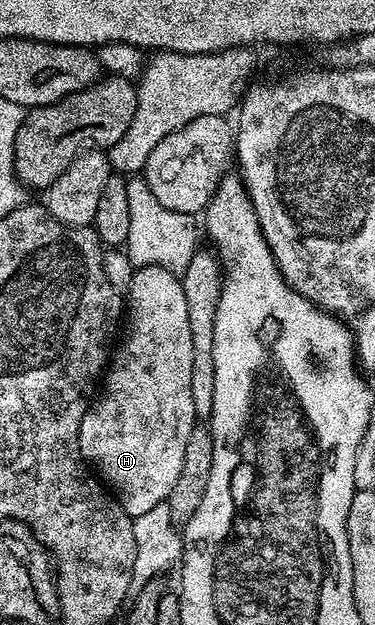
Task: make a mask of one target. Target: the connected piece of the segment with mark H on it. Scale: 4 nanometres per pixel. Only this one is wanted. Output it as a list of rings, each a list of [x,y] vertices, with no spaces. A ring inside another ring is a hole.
[[[142,266],[134,269],[133,278],[127,287],[127,293],[129,293],[129,298],[127,294],[129,339],[118,350],[116,347],[115,353],[112,355],[111,361],[107,366],[108,373],[103,378],[103,389],[100,391],[100,394],[102,393],[101,399],[99,399],[99,394],[96,401],[92,403],[91,409],[83,416],[83,424],[79,424],[79,448],[81,449],[81,456],[85,459],[86,463],[96,467],[100,477],[110,487],[112,487],[111,485],[114,486],[112,489],[115,491],[122,508],[129,513],[130,518],[134,519],[143,516],[143,512],[151,512],[151,508],[155,508],[155,504],[166,501],[171,488],[175,488],[175,480],[179,480],[179,472],[183,468],[183,451],[187,448],[187,436],[191,436],[198,417],[195,412],[195,404],[191,404],[191,324],[187,321],[187,296],[183,296],[183,284],[180,277],[173,274],[167,268]]]

